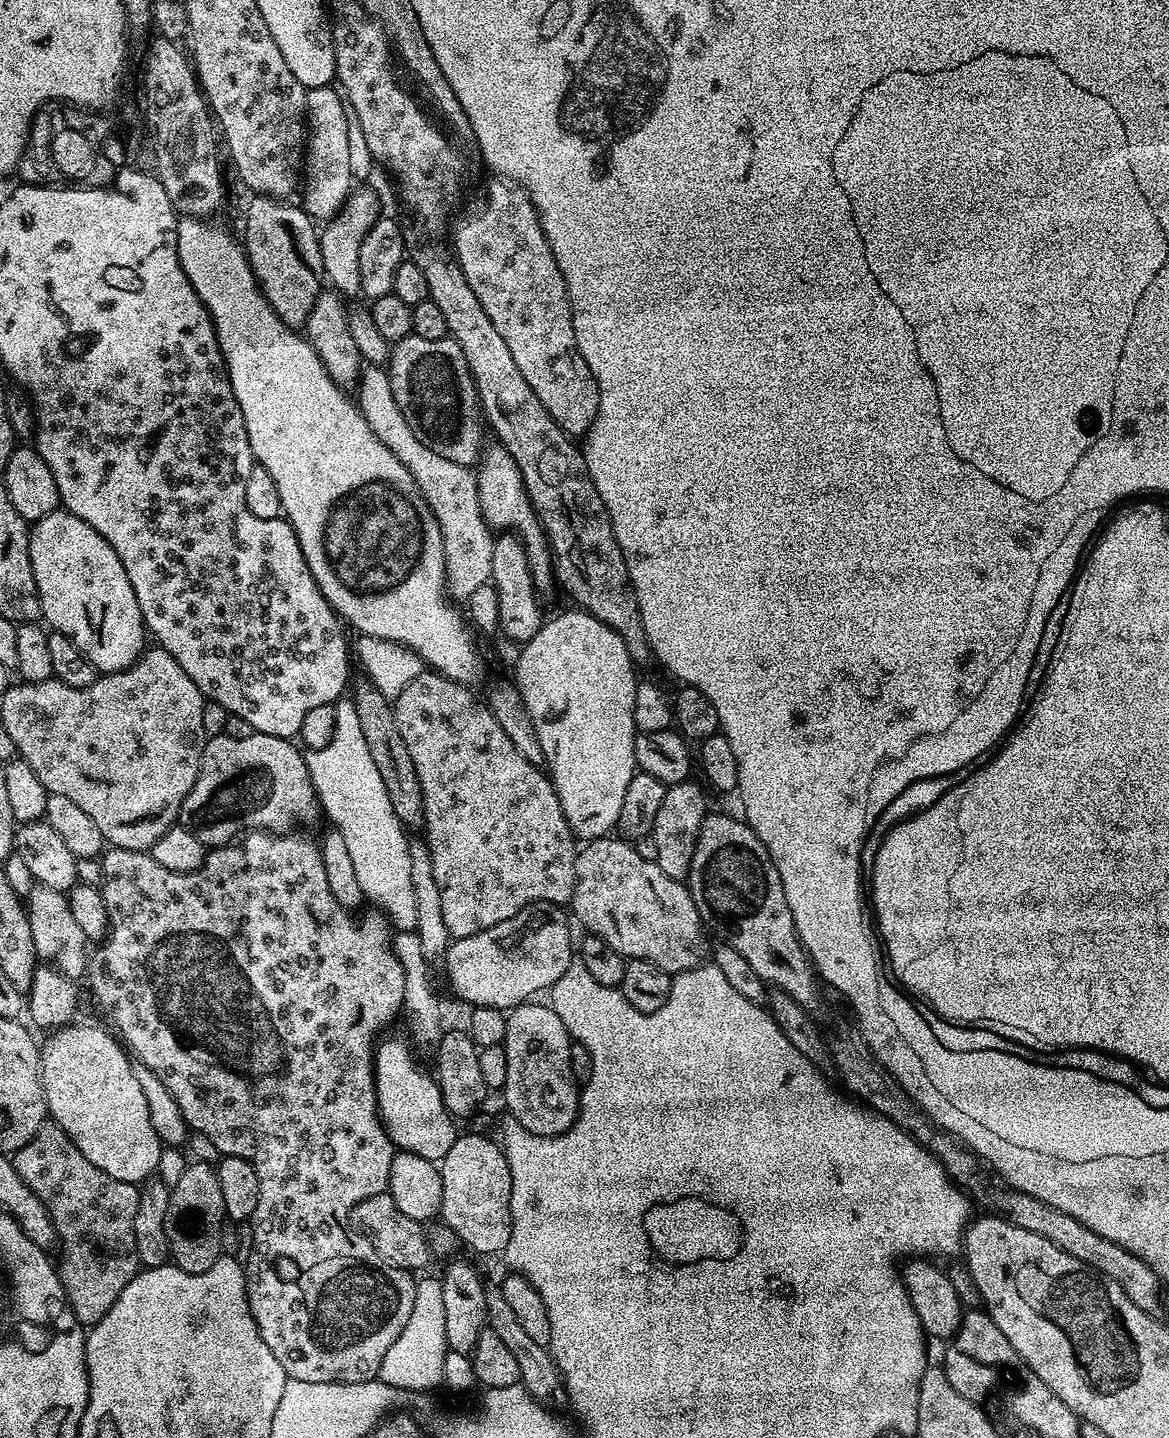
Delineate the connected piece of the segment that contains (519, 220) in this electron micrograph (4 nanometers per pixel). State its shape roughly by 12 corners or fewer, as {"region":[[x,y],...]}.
{"region":[[492,178],[452,244],[494,330],[573,438],[598,382],[523,188]]}

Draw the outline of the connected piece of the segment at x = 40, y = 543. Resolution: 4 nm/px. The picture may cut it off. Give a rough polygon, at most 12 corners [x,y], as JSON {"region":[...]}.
{"region":[[57,510],[31,525],[43,623],[107,674],[146,647],[110,542]]}

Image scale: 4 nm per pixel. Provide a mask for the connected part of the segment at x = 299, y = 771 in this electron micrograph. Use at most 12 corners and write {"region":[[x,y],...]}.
{"region":[[211,737],[179,823],[205,846],[321,819],[305,753]]}

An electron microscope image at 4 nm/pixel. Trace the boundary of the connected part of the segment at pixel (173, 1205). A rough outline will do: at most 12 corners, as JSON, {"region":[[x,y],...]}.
{"region":[[189,1163],[168,1194],[171,1263],[202,1274],[226,1225],[215,1167]]}

